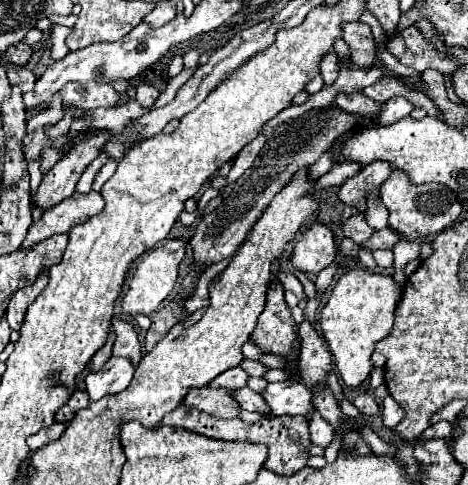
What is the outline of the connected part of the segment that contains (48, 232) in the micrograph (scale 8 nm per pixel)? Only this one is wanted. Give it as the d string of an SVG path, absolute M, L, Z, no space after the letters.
M93 190L89 194L75 192L67 200L61 200L59 204L55 204L55 208L45 210L41 222L31 224L27 238L23 240L23 248L31 248L39 240L45 240L53 234L65 234L75 224L89 220L101 210L103 210L103 198L99 192L93 192Z

